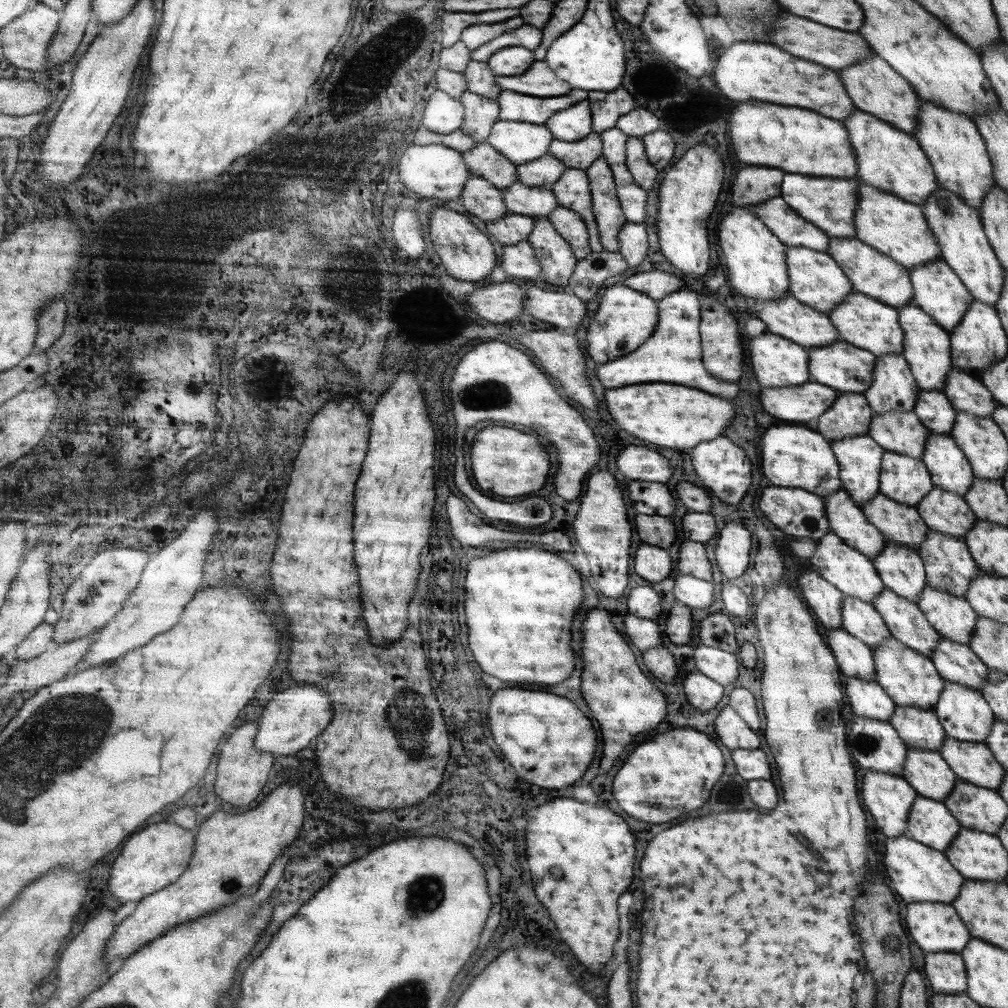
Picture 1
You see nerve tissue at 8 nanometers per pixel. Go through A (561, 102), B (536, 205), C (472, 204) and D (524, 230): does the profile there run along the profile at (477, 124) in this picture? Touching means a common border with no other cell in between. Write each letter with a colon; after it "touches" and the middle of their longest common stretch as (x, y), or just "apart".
A: touches (499, 109)
B: apart
C: apart
D: apart

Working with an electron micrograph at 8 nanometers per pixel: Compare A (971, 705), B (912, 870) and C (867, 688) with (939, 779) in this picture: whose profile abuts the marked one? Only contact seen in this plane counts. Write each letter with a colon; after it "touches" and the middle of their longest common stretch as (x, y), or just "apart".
A: apart
B: apart
C: apart

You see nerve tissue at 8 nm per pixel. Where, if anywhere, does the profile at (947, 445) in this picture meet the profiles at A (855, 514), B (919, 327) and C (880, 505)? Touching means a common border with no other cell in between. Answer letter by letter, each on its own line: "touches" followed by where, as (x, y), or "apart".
A: apart
B: apart
C: apart

